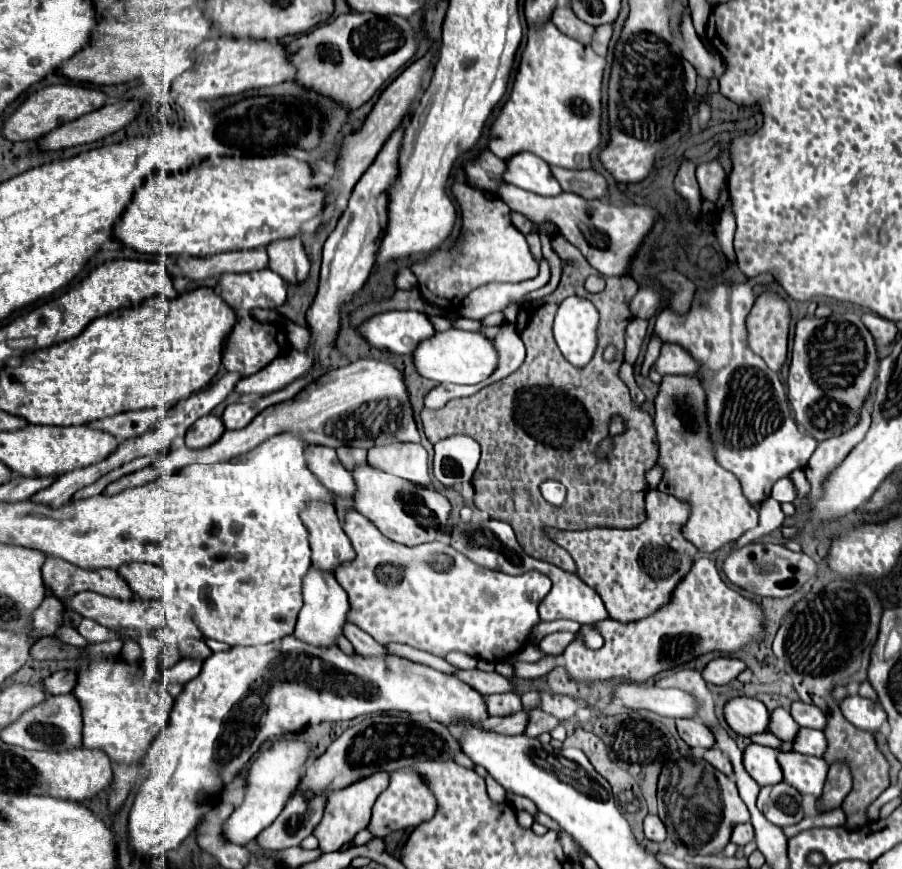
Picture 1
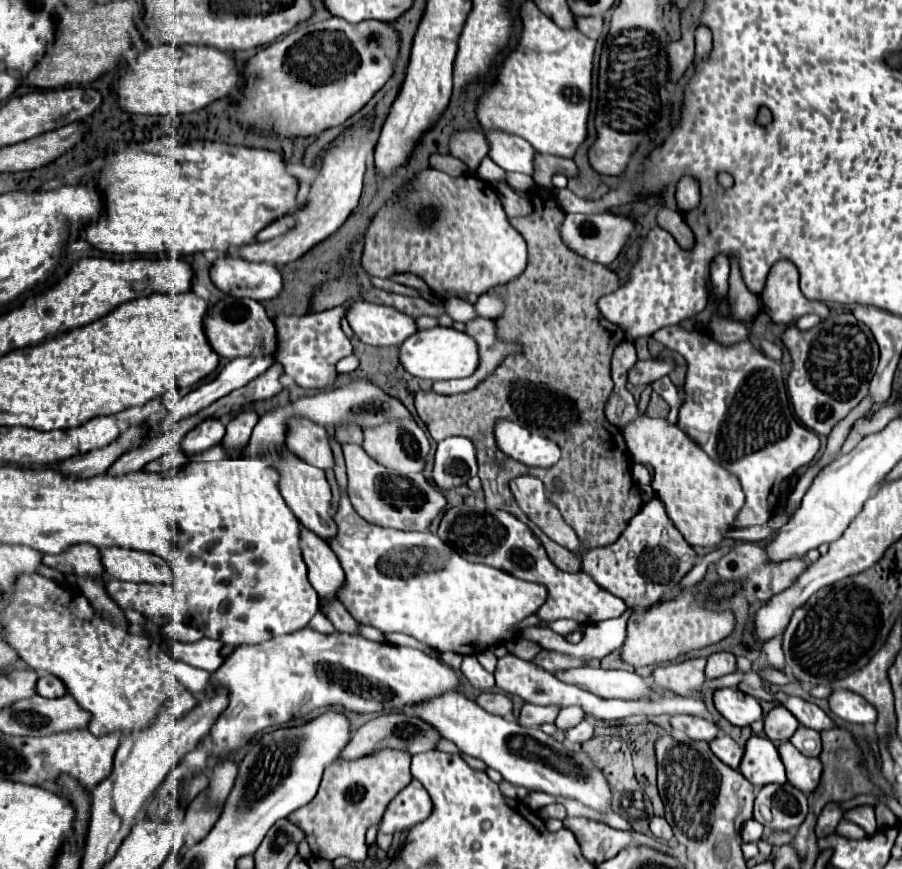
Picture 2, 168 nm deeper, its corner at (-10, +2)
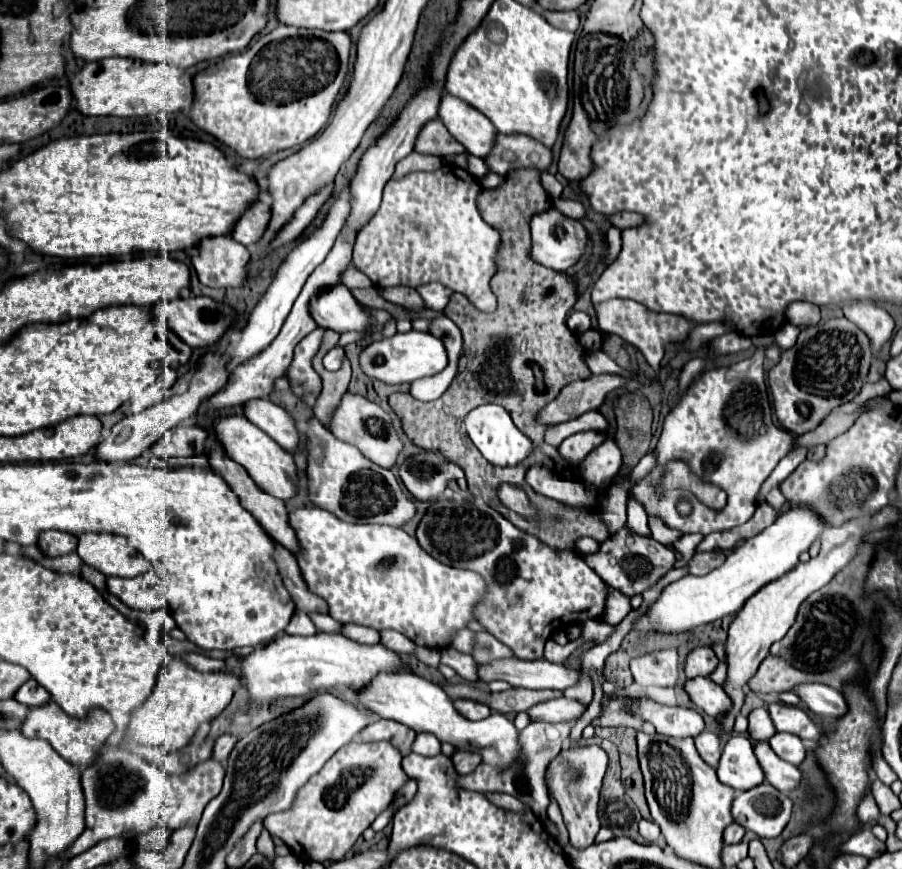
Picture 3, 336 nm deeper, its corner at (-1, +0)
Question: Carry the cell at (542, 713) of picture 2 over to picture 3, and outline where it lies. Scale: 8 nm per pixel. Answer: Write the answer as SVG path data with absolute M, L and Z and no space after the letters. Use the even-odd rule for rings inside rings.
M555 698L531 706L527 710L533 722L561 722L561 720L575 720L585 712L585 706L579 702L571 702L567 698Z

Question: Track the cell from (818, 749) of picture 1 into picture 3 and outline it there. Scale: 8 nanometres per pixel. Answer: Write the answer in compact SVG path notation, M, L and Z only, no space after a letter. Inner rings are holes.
M779 732L777 736L773 736L773 740L769 740L769 744L773 746L777 756L781 756L783 760L787 760L795 766L799 766L805 760L805 746L803 746L801 738L795 734Z

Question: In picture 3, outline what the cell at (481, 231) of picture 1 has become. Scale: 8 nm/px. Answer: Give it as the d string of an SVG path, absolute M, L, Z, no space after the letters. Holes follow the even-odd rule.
M443 164L435 172L411 172L403 178L391 178L383 190L383 202L373 220L357 234L353 250L353 266L367 274L375 286L411 286L417 288L429 282L441 282L447 288L461 292L481 310L495 309L497 299L491 292L489 280L497 274L497 252L501 234L489 226L477 208L481 184L463 168Z

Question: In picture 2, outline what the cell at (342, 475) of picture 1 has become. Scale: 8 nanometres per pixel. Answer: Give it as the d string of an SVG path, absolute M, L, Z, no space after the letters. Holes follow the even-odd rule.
M294 422L290 426L290 438L286 438L286 448L316 468L326 470L334 466L326 430L314 426L314 422Z

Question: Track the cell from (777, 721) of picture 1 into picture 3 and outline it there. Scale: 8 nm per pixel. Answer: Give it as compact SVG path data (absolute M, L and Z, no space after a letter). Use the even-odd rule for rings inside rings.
M757 708L749 714L749 738L753 742L761 742L761 740L769 740L771 736L777 734L773 720L769 716L769 712L765 708Z

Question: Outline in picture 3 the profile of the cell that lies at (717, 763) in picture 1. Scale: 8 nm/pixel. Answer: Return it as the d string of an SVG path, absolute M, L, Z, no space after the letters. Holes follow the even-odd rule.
M703 732L703 734L699 734L699 736L695 738L695 746L697 746L697 752L701 754L701 758L703 758L709 766L717 768L719 758L721 758L721 752L723 752L723 742L721 742L721 738L719 738L717 734L713 734L713 732Z

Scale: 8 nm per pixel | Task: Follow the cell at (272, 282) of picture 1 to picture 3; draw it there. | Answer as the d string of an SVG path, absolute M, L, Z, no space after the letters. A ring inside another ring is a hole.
M231 236L221 240L201 240L193 266L199 282L209 288L241 288L247 282L249 252Z

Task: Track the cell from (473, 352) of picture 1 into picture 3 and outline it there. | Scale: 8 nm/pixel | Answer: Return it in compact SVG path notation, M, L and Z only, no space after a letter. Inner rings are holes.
M411 330L407 334L397 332L393 338L381 338L371 342L361 352L363 372L385 384L403 384L425 376L435 376L443 372L445 366L447 366L445 344L439 338L435 338L431 332L417 332L417 330Z

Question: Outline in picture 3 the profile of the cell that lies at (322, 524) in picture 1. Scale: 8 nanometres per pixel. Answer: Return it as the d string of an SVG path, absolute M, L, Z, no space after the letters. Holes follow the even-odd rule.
M227 416L227 418L221 418L215 422L215 432L217 432L217 440L221 440L221 444L225 444L225 448L229 448L229 454L233 456L233 460L237 460L249 472L253 482L263 492L267 492L275 498L281 498L281 500L289 500L297 494L299 474L297 474L293 456L289 452L285 452L281 446L277 446L277 442L273 442L255 424L251 424L243 416Z

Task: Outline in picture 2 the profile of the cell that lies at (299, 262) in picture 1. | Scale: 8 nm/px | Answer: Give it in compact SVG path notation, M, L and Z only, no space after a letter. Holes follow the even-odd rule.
M286 214L286 218L278 218L278 222L272 222L270 226L266 226L266 230L262 230L262 232L258 232L258 242L266 242L266 240L272 240L274 236L280 236L280 234L284 234L288 228L292 228L294 226L294 216L292 214Z

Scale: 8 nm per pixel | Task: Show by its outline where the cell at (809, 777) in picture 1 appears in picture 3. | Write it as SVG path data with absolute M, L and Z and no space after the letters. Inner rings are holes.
M767 742L755 744L755 752L761 760L761 768L765 772L765 780L773 784L779 792L791 794L801 784L801 770L785 760L781 760Z

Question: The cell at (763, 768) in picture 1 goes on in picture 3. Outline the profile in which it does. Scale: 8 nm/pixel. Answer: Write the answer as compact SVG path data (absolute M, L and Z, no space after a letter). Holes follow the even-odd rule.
M733 734L723 748L723 756L717 768L717 776L723 784L745 792L765 782L765 772L753 752L753 742L745 734Z

